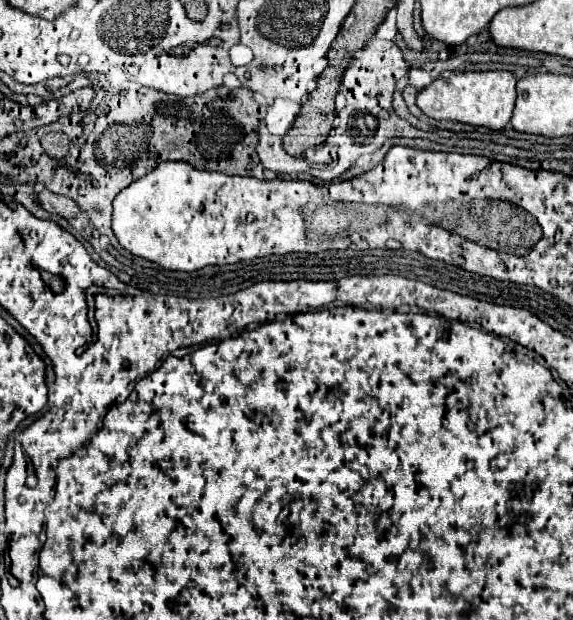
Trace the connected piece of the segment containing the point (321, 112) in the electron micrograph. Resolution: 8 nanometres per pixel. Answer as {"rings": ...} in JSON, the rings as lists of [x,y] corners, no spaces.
{"rings":[[[305,102],[295,124],[283,136],[283,148],[291,156],[305,154],[325,142],[335,118],[335,102]]]}

